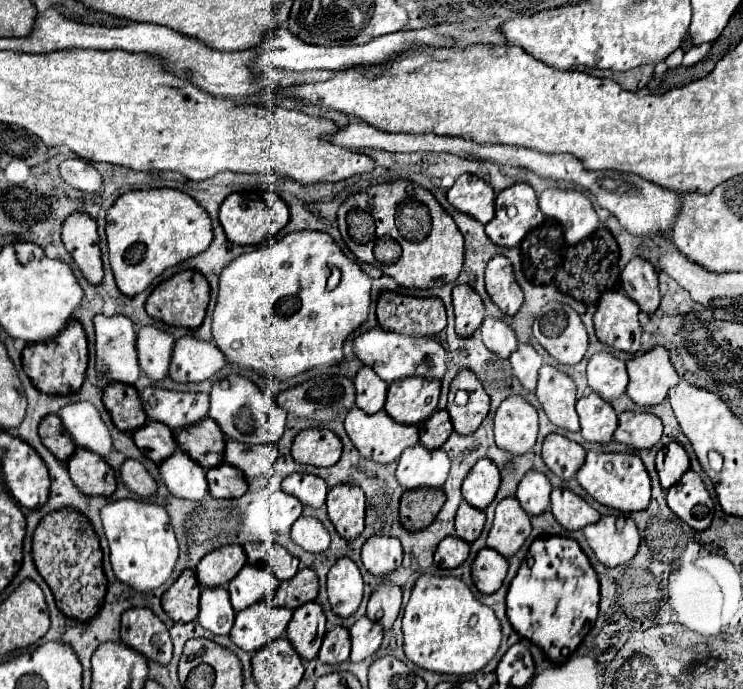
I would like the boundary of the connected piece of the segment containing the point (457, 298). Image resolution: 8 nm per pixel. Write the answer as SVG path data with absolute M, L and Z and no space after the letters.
M457 284L453 288L455 306L455 330L459 336L471 336L485 316L481 296L469 284Z

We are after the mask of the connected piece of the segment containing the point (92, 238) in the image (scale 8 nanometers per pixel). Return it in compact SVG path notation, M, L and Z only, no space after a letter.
M73 212L63 224L63 244L91 284L101 284L103 264L95 220L85 212Z

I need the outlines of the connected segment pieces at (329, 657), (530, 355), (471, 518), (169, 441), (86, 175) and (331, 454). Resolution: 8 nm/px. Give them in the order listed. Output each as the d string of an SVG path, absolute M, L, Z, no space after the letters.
M333 626L325 638L323 646L319 650L319 660L325 660L325 664L339 664L349 658L351 642L349 642L349 630L345 626Z
M519 342L519 348L509 356L515 376L525 386L525 390L535 390L539 380L539 368L543 366L543 358L539 352L525 342Z
M465 500L459 504L457 510L457 518L455 518L455 528L457 528L457 536L461 536L463 540L467 540L469 544L473 540L479 538L481 530L485 524L485 512L467 504Z
M149 422L143 428L137 428L133 432L133 438L135 444L145 452L145 456L151 458L155 464L161 464L177 450L175 436L163 422Z
M67 158L59 164L61 178L83 192L99 192L103 188L103 176L95 170L91 162L85 162L81 158Z
M301 430L295 440L291 454L301 464L313 466L333 466L341 456L341 440L331 430Z

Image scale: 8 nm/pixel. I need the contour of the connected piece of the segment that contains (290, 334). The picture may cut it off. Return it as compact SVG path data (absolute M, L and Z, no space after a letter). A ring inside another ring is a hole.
M317 230L289 232L281 240L253 252L245 252L225 266L213 314L213 342L221 352L225 352L229 362L251 370L265 370L279 380L287 380L303 370L343 360L345 338L367 318L371 304L369 292L371 278L357 262L341 252L329 234ZM329 266L337 266L343 272L343 280L333 292L327 292L325 286L331 273Z

